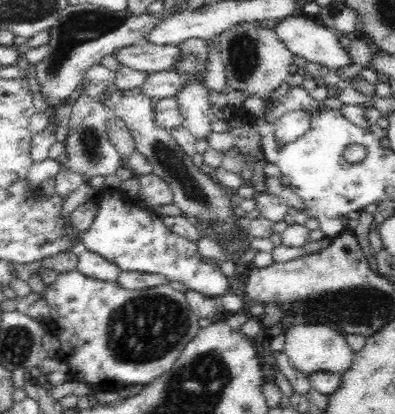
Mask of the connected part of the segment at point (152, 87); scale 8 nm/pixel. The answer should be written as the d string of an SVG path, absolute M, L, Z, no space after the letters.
M164 70L148 74L145 82L140 85L142 92L155 102L164 97L176 96L180 87L186 87L188 78L176 70Z

